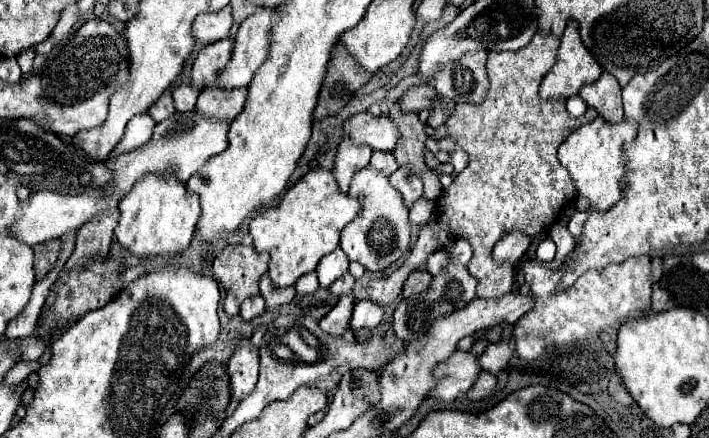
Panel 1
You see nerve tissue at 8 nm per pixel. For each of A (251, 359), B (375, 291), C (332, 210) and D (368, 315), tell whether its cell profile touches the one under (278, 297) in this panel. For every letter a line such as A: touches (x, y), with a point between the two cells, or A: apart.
A: apart
B: apart
C: touches (276, 284)
D: apart

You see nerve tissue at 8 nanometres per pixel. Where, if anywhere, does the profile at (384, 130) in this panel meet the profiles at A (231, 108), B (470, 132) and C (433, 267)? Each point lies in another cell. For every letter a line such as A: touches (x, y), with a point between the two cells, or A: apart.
A: apart
B: apart
C: apart

